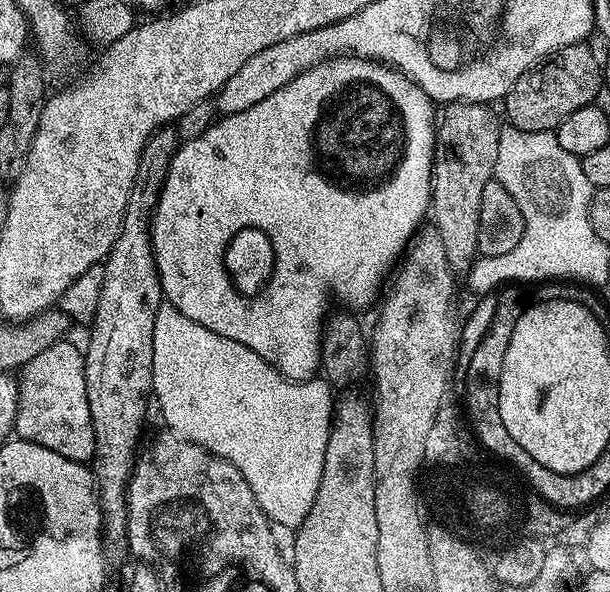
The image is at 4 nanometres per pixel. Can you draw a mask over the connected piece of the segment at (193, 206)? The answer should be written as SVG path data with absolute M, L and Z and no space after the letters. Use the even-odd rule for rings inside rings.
M336 58L321 67L298 74L280 90L274 90L274 94L270 94L262 102L250 106L250 110L242 110L229 116L221 115L201 136L183 141L176 157L170 162L152 214L152 253L160 275L163 299L182 310L182 314L186 314L188 318L194 318L202 326L214 330L214 334L222 334L224 338L242 342L242 346L254 350L254 354L272 364L288 380L311 380L317 375L321 367L321 341L326 313L324 314L324 306L318 300L284 300L284 286L334 284L340 299L356 308L366 307L375 298L380 283L382 288L394 265L405 255L408 245L425 223L432 202L432 165L438 144L438 112L437 109L436 112L432 109L435 108L434 101L414 81L389 65L363 58L353 59L350 61L353 64L346 61L344 58ZM244 227L261 228L270 239L274 239L275 256L278 257L276 277L279 285L268 288L268 293L264 292L264 295L257 293L251 298L240 294L224 265L224 252L228 243Z

